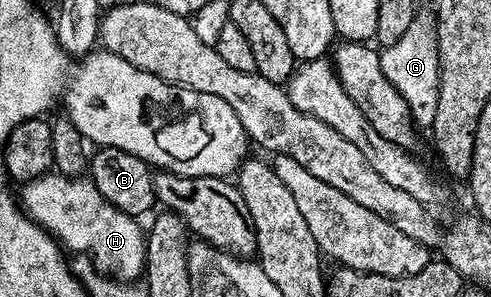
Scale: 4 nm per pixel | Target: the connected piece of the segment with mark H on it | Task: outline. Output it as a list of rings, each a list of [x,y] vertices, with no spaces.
[[[57,172],[23,183],[18,201],[28,217],[47,230],[65,251],[89,254],[105,275],[116,280],[136,280],[146,270],[146,230],[133,215],[122,212],[102,196],[91,177],[68,178]]]

